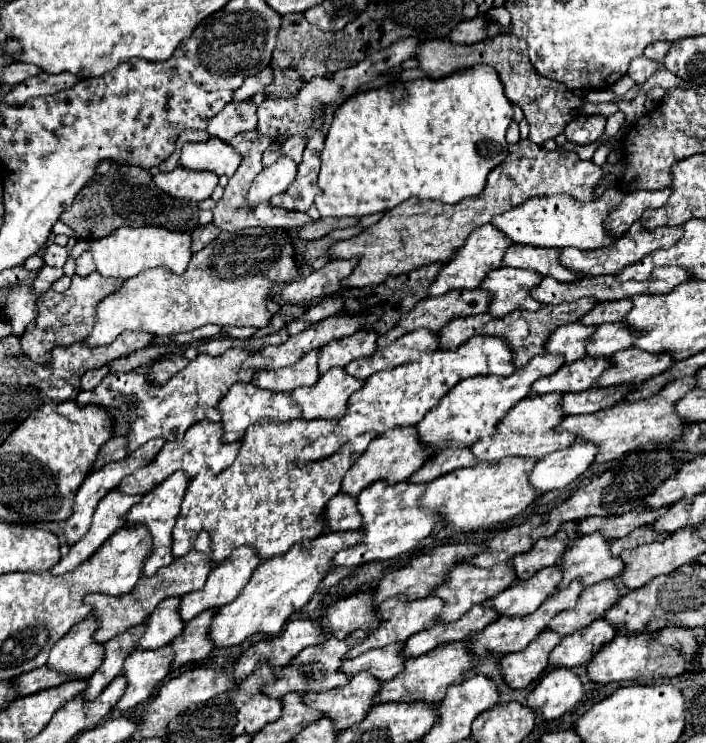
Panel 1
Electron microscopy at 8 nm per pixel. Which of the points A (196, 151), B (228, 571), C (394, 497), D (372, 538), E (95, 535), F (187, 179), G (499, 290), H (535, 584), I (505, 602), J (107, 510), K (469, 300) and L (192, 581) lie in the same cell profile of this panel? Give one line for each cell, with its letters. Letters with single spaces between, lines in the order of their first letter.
A
B
C D
E J
F
G
H I
K
L

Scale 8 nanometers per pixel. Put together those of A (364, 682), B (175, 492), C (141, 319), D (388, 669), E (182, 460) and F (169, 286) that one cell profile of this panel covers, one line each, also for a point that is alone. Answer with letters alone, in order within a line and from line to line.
A
B
C F
D
E

